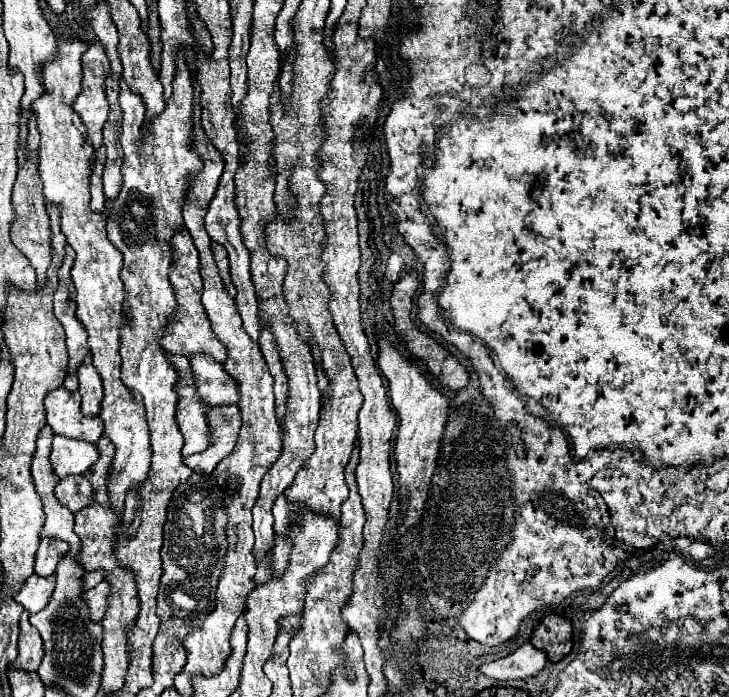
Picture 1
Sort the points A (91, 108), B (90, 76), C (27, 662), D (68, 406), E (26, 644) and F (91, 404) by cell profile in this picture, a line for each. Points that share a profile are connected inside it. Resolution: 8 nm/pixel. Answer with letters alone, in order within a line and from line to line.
A B
C E
D
F

